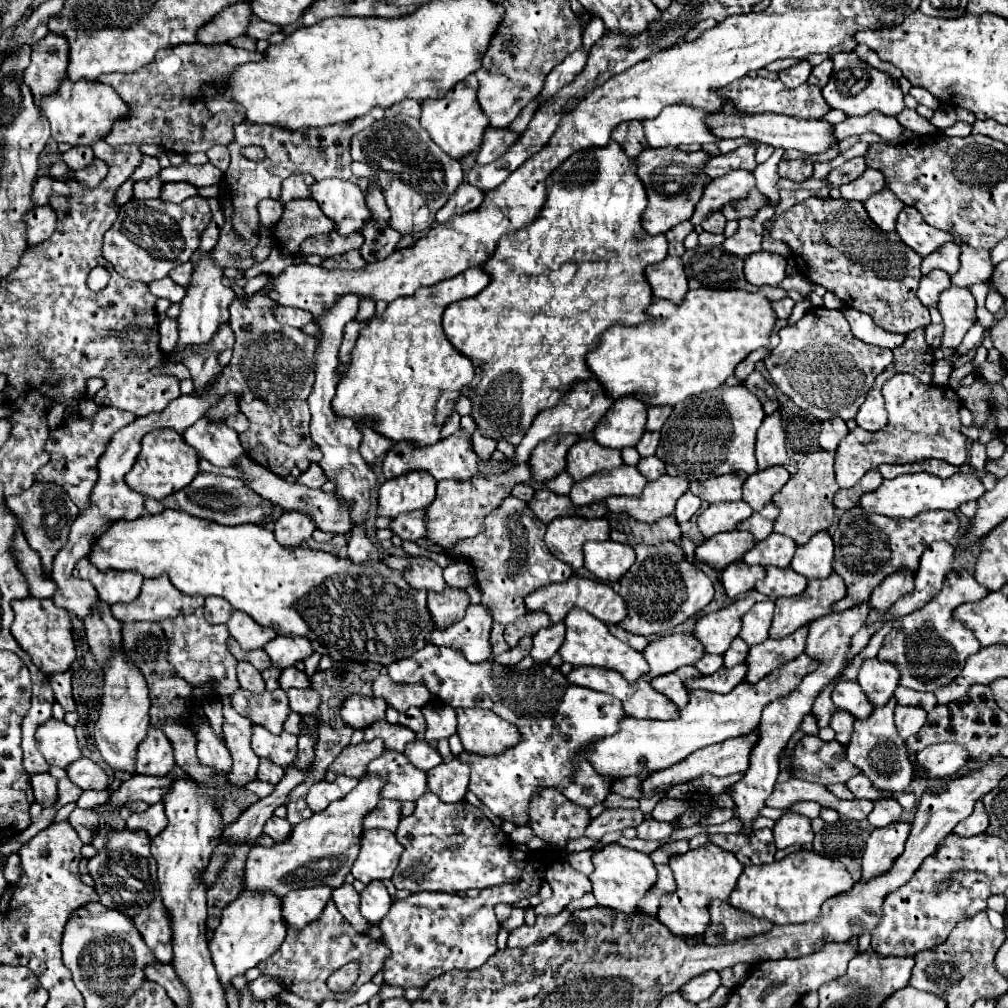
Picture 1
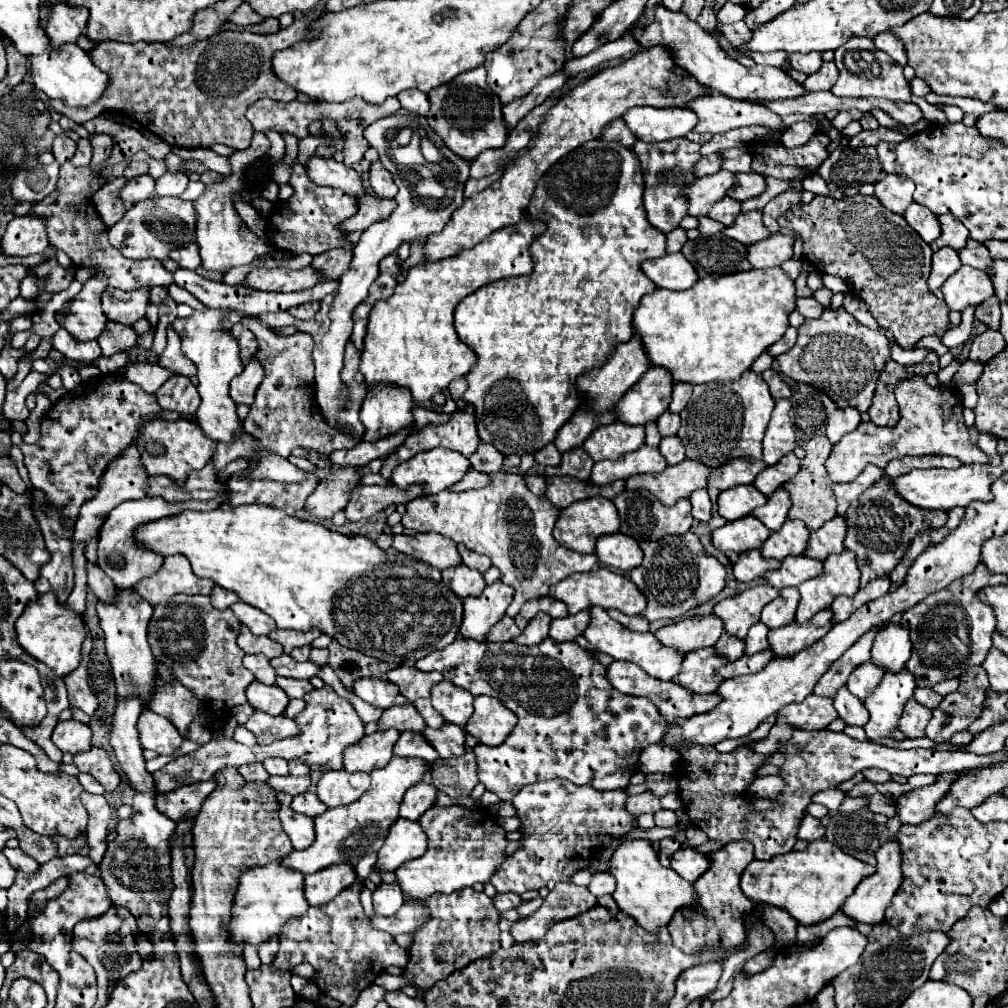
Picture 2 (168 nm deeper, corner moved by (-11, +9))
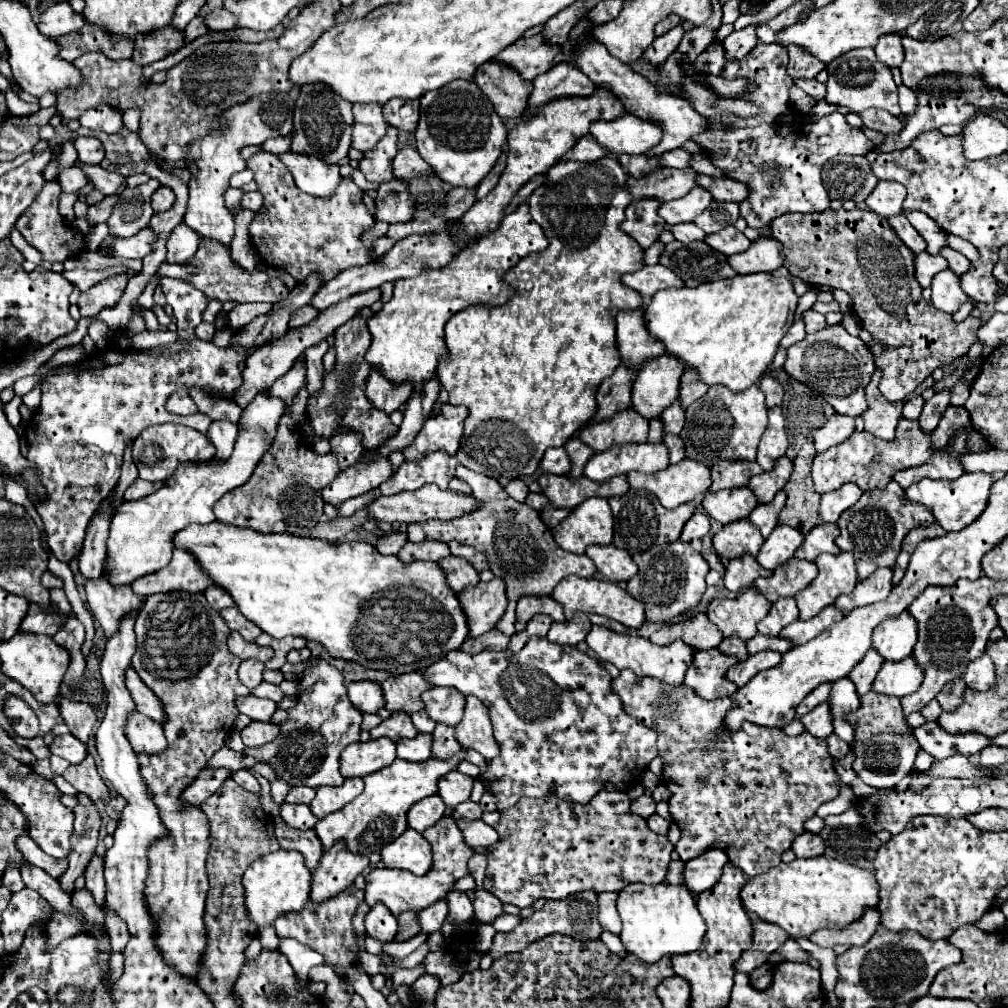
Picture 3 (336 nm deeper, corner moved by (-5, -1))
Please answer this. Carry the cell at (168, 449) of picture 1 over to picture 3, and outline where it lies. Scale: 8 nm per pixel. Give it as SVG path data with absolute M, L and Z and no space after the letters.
M162 424L162 426L146 428L134 440L134 448L132 448L132 458L140 472L140 478L150 480L150 482L166 482L174 474L178 464L206 462L206 460L212 460L214 454L216 454L214 444L210 444L206 434L200 434L186 426L176 426L176 424Z

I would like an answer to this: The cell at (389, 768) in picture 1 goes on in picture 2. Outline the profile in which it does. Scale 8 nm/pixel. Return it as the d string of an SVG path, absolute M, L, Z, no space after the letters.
M402 732L394 746L394 754L422 758L424 762L428 762L428 766L432 766L438 760L436 750L424 740L422 734L416 734L416 732Z

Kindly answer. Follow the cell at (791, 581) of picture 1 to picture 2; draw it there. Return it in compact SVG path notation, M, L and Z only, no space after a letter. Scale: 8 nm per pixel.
M788 556L782 560L782 566L778 570L770 570L764 578L774 588L786 588L786 586L800 586L802 582L816 578L822 574L822 562L816 562L808 556Z

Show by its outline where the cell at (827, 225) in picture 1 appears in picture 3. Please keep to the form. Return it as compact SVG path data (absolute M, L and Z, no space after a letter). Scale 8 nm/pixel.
M824 210L810 214L784 214L770 224L772 236L784 248L784 266L792 276L802 278L810 286L828 286L832 290L844 290L854 300L854 314L860 326L870 332L872 340L868 348L874 354L876 368L882 370L880 392L886 400L898 402L912 394L936 368L952 366L962 358L976 342L976 332L982 326L980 318L968 316L962 322L954 322L952 314L938 312L932 302L922 298L922 288L914 276L914 252L910 252L902 240L888 226L888 220L866 210Z

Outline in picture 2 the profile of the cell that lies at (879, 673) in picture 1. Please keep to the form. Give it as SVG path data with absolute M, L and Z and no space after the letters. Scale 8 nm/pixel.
M900 624L886 626L874 638L872 664L880 666L882 670L904 670L904 664L910 658L910 650L912 644L908 638L908 628Z

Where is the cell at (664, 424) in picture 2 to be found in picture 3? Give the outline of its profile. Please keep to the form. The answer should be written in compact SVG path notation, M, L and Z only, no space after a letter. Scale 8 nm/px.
M676 400L674 404L670 404L670 408L666 408L666 410L662 412L662 420L664 420L664 432L680 434L680 430L682 430L684 424L686 424L684 410L682 410L680 400Z

